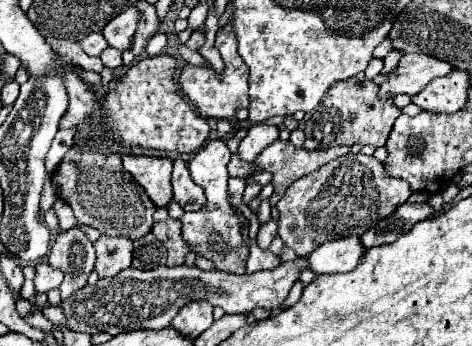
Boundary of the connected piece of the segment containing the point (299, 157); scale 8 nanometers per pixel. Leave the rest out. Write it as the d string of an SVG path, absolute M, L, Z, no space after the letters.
M241 128L240 131L236 131L232 137L228 137L228 139L226 139L226 145L228 145L228 149L232 151L232 161L230 161L230 165L228 165L228 173L230 177L247 177L252 174L254 169L270 171L270 173L274 175L274 179L272 179L274 193L272 193L272 197L270 197L272 207L280 201L280 197L286 193L286 189L288 189L296 179L300 179L300 177L304 177L304 175L308 175L308 173L312 173L312 171L320 169L322 165L326 165L328 161L334 161L334 159L336 159L336 157L340 157L340 155L350 153L350 147L332 147L332 149L326 149L326 151L304 151L304 149L294 147L290 141L280 141L280 139L278 139L278 141L274 141L272 145L268 145L268 147L266 147L258 157L256 157L256 161L254 161L254 163L249 163L240 161L240 159L238 159L238 155L236 155L238 143L240 143L240 139L244 137L244 133L247 132L247 128Z

